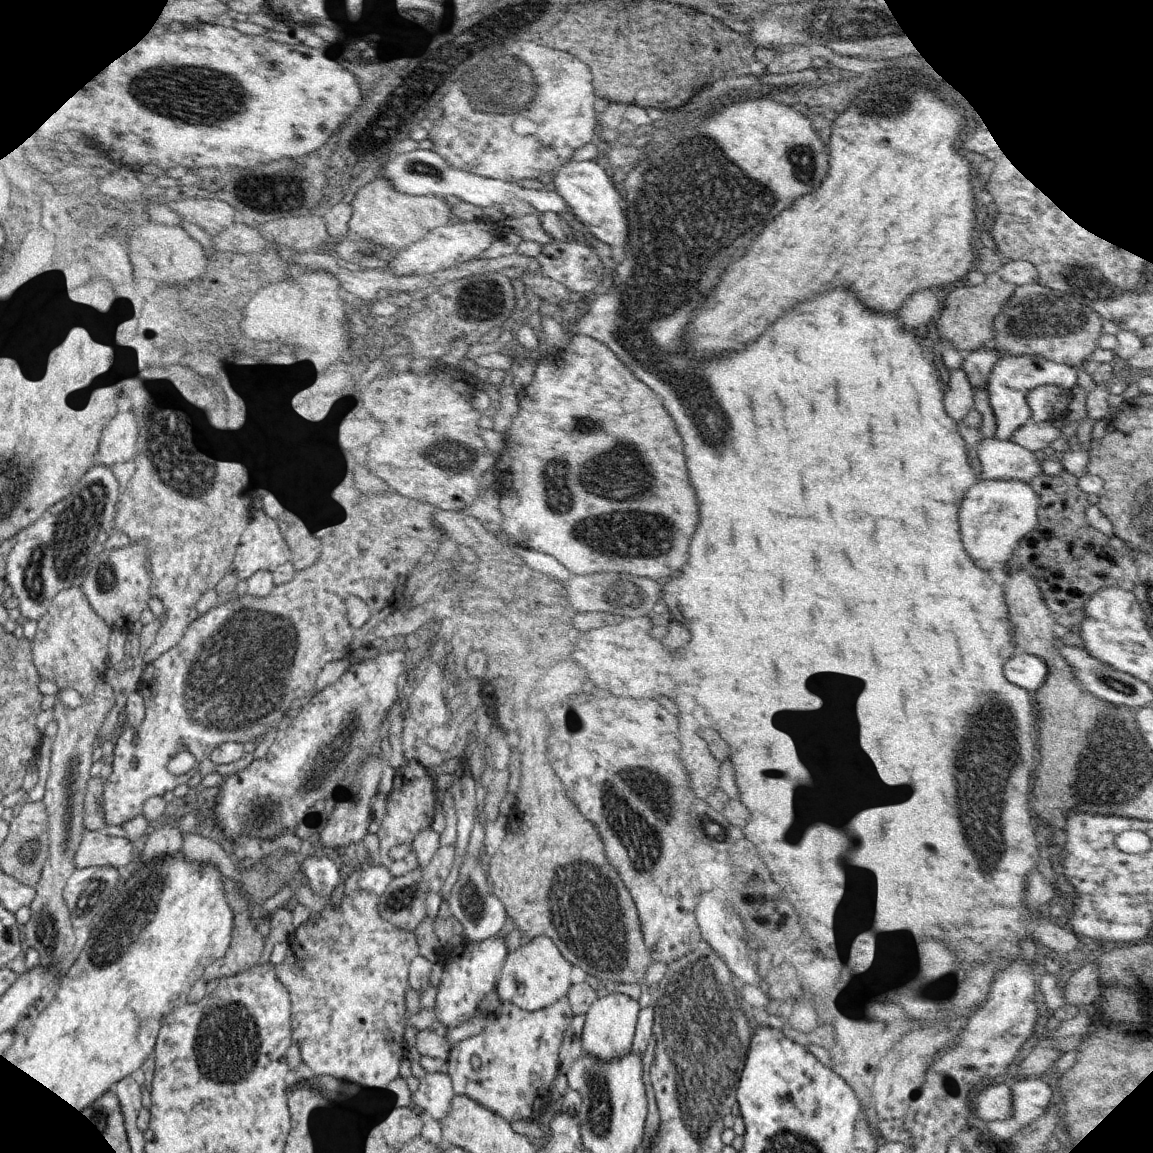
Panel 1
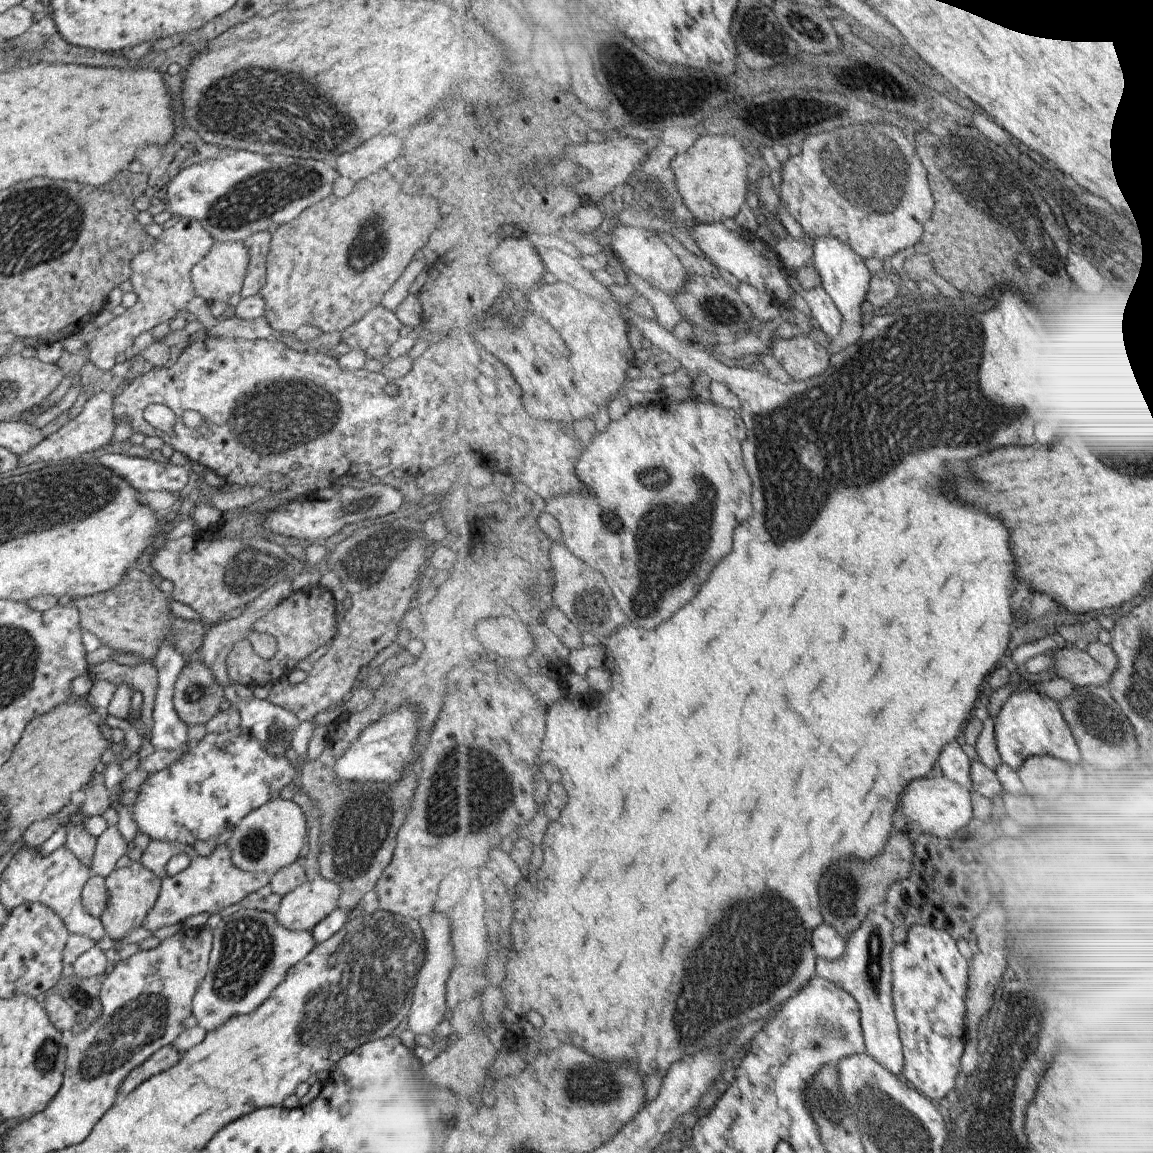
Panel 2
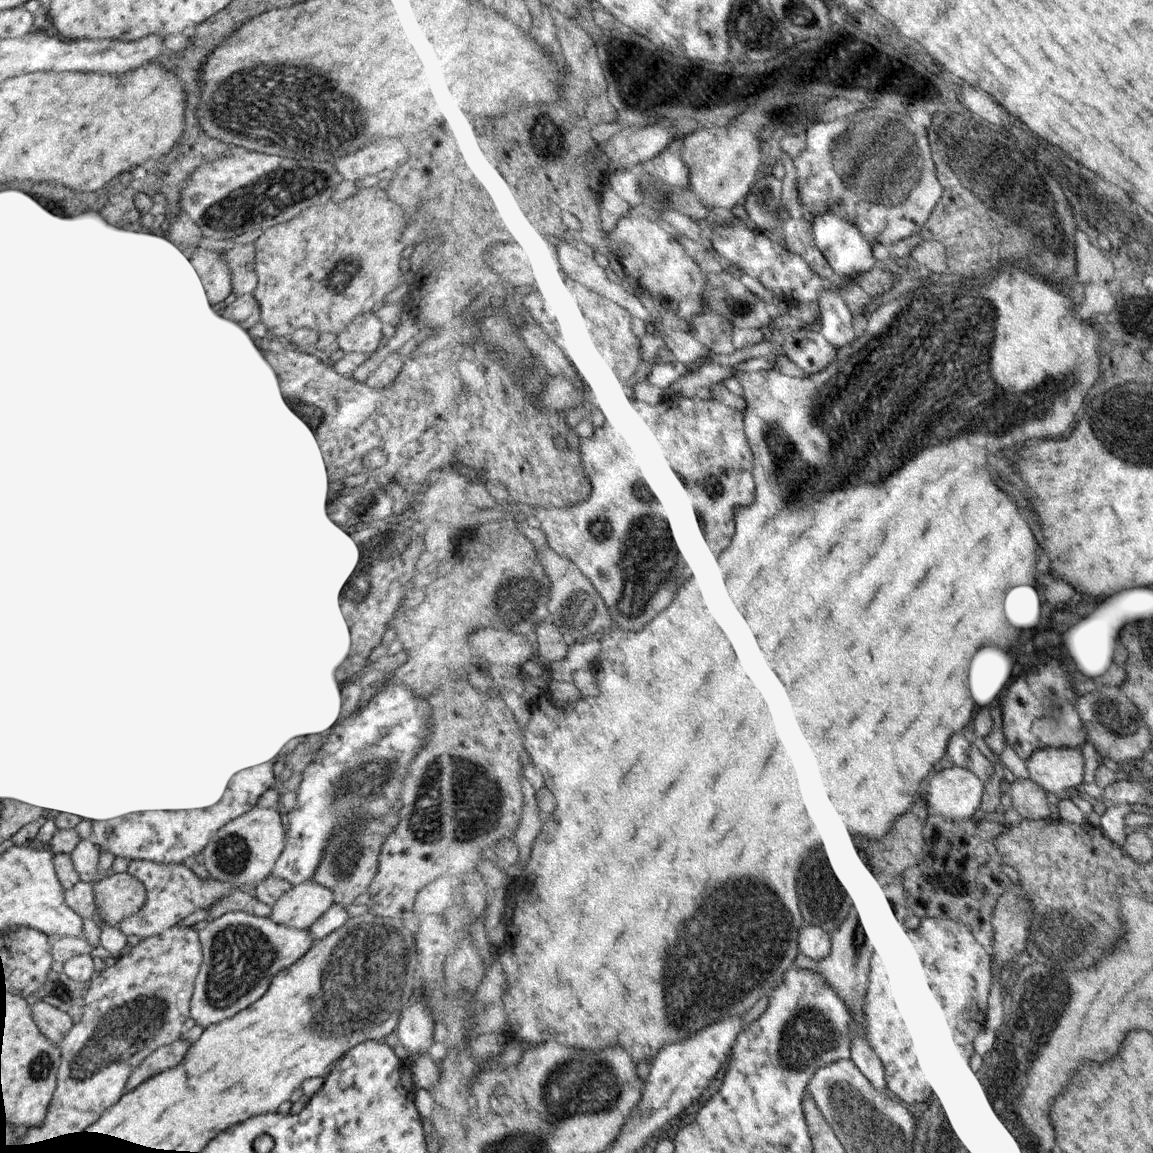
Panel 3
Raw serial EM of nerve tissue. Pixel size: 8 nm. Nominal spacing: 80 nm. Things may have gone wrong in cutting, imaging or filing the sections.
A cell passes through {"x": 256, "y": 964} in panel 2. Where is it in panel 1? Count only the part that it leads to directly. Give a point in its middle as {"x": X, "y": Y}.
{"x": 614, "y": 1111}

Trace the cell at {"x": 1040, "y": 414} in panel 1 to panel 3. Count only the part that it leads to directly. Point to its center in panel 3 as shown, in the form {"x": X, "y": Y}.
{"x": 1060, "y": 770}

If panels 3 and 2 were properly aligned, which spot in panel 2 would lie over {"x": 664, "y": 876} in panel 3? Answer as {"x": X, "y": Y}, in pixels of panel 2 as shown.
{"x": 675, "y": 870}

